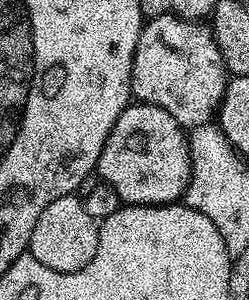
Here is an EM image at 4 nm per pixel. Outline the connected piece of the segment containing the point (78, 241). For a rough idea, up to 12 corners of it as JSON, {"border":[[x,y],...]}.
{"border":[[74,193],[43,208],[28,253],[53,271],[82,270],[98,221]]}

